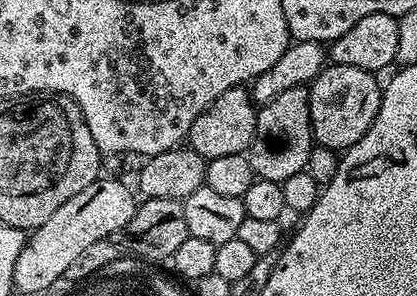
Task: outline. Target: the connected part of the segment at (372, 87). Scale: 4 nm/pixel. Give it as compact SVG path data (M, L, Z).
M332 63L326 64L320 75L308 86L311 127L316 144L344 151L359 139L371 127L375 115L379 115L382 82L374 74L359 67L343 67Z

